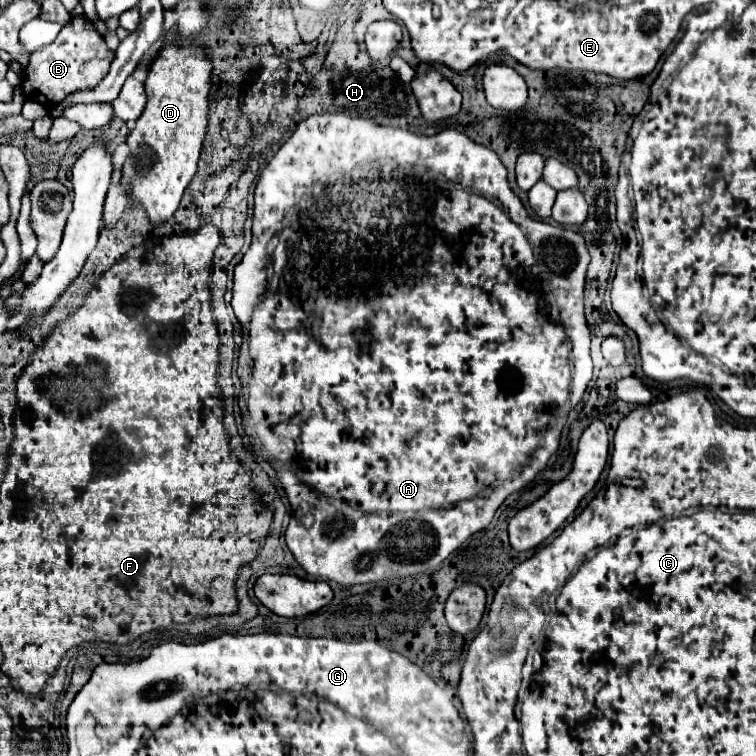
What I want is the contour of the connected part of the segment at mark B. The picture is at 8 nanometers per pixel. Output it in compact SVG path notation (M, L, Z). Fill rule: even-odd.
M74 15L52 45L46 45L30 55L26 71L22 71L20 89L26 99L36 99L38 103L52 107L76 91L96 87L106 77L112 59L114 51L106 47L106 41L94 29L94 23L86 15Z

